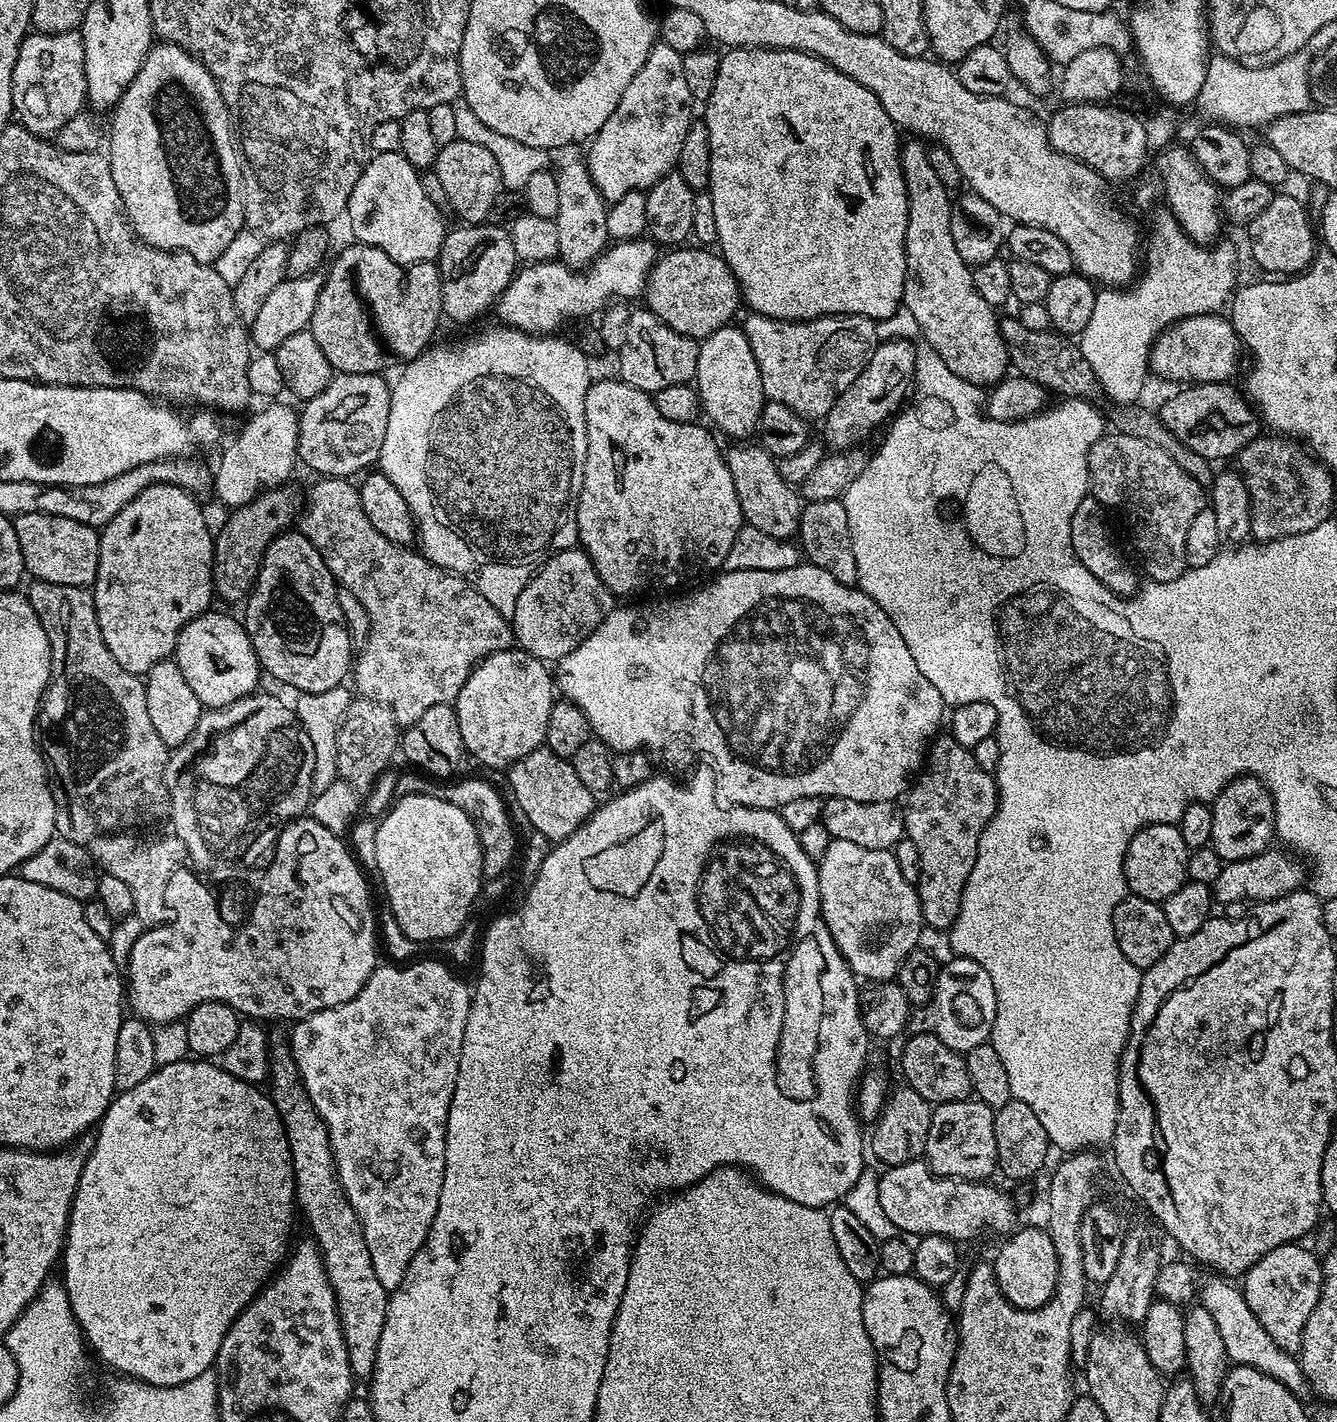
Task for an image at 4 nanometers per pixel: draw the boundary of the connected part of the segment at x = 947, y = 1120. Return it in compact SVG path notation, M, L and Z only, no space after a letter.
M975 1098L935 1105L923 1155L928 1167L937 1176L949 1176L952 1180L991 1181L991 1176L998 1172L994 1142L995 1117L991 1106Z

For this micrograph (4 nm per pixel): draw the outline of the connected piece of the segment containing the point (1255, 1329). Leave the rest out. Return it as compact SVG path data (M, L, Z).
M1213 1275L1213 1280L1203 1281L1202 1287L1198 1292L1198 1304L1210 1312L1214 1323L1218 1326L1218 1333L1222 1336L1223 1345L1227 1359L1233 1365L1253 1368L1270 1378L1277 1380L1282 1386L1289 1388L1298 1398L1309 1395L1310 1389L1308 1379L1302 1370L1299 1359L1293 1353L1282 1350L1262 1330L1262 1322L1254 1318L1254 1310L1246 1306L1246 1298L1239 1287L1236 1288L1231 1279L1223 1275Z

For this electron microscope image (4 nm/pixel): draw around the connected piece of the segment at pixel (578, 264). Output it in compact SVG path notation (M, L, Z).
M587 163L568 164L558 172L558 250L559 259L569 268L584 270L609 247L606 230L608 204L598 190Z

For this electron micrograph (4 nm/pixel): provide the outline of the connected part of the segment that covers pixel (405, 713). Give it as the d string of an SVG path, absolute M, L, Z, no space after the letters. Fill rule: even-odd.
M320 478L317 481L317 484L312 488L312 493L306 496L306 507L302 512L302 524L304 520L302 531L307 536L308 541L322 554L332 579L336 581L337 585L350 590L355 598L358 598L362 606L366 608L366 612L370 616L368 640L359 649L358 655L354 660L354 680L356 676L356 688L360 691L357 693L363 699L376 700L379 704L385 704L394 714L397 725L407 726L418 722L418 718L422 718L422 714L426 714L426 710L430 710L430 706L442 706L443 704L455 702L462 690L462 686L470 678L473 668L481 660L485 660L487 656L492 656L496 652L507 652L513 647L514 633L509 617L498 614L498 610L494 610L494 606L490 606L490 602L486 602L486 598L482 598L480 591L477 588L473 588L465 577L444 571L443 568L433 564L427 556L419 551L416 551L417 553L411 552L413 550L411 547L390 542L390 538L382 538L382 534L378 534L378 530L374 530L374 526L370 526L370 518L366 518L366 510L362 510L359 487L351 479Z

